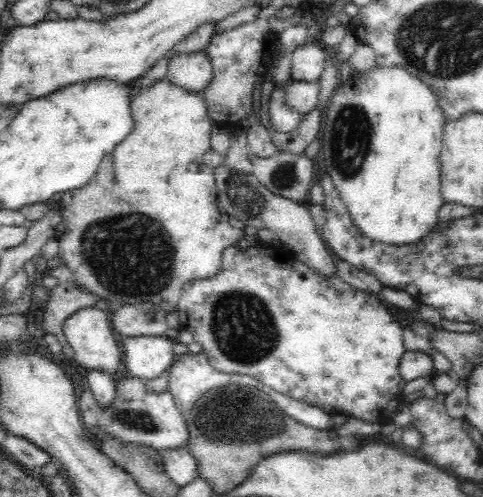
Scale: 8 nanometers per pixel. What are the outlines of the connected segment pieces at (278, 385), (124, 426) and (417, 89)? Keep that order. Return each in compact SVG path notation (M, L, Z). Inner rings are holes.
M259 239L256 246L250 245L244 251L238 245L224 248L220 272L216 272L216 276L212 276L212 278L202 278L202 280L192 280L186 283L180 295L177 310L181 329L192 335L193 342L202 345L209 363L217 371L256 377L261 383L268 385L276 392L292 396L293 399L319 407L333 406L334 410L342 410L342 413L370 423L382 422L384 418L392 416L400 404L408 403L403 393L407 380L400 376L399 371L400 358L406 352L402 326L388 311L388 304L379 295L356 289L339 276L322 276L314 272L306 264L296 260L291 250L283 244L274 245L272 242L265 243Z
M128 377L116 383L116 400L108 408L100 408L90 388L80 396L80 416L87 429L98 427L100 432L114 435L128 443L142 443L157 451L168 448L184 448L188 444L188 425L185 415L176 407L172 395L166 392L148 392L144 379Z
M375 66L369 72L358 73L353 72L350 80L346 83L339 82L336 90L330 98L329 104L324 110L326 120L324 120L324 133L322 138L322 160L326 166L326 172L331 176L335 187L338 190L340 199L348 208L350 216L356 225L356 228L366 237L374 242L383 242L384 244L415 245L422 236L432 232L432 228L438 222L440 208L445 204L441 194L441 164L440 154L442 150L442 140L444 136L444 124L447 119L440 108L440 102L436 94L432 93L432 89L426 86L416 76L410 75L406 69L400 66Z

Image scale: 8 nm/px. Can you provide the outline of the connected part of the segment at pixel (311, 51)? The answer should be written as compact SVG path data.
M319 38L311 44L302 44L293 49L291 74L293 81L319 82L325 68L326 47Z

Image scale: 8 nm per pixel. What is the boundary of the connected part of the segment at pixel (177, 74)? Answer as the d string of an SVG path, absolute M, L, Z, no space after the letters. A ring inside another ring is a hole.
M192 52L192 54L178 54L168 65L166 80L187 92L203 95L207 84L213 78L213 69L207 52Z

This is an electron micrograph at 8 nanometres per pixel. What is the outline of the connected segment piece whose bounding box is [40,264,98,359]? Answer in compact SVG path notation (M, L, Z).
M64 265L47 269L50 276L58 280L58 284L50 290L48 306L44 308L42 318L42 329L45 333L56 335L62 345L62 353L68 359L75 358L74 350L62 331L62 324L68 316L78 312L80 308L94 307L98 298L91 292L80 287L71 276L71 270Z

